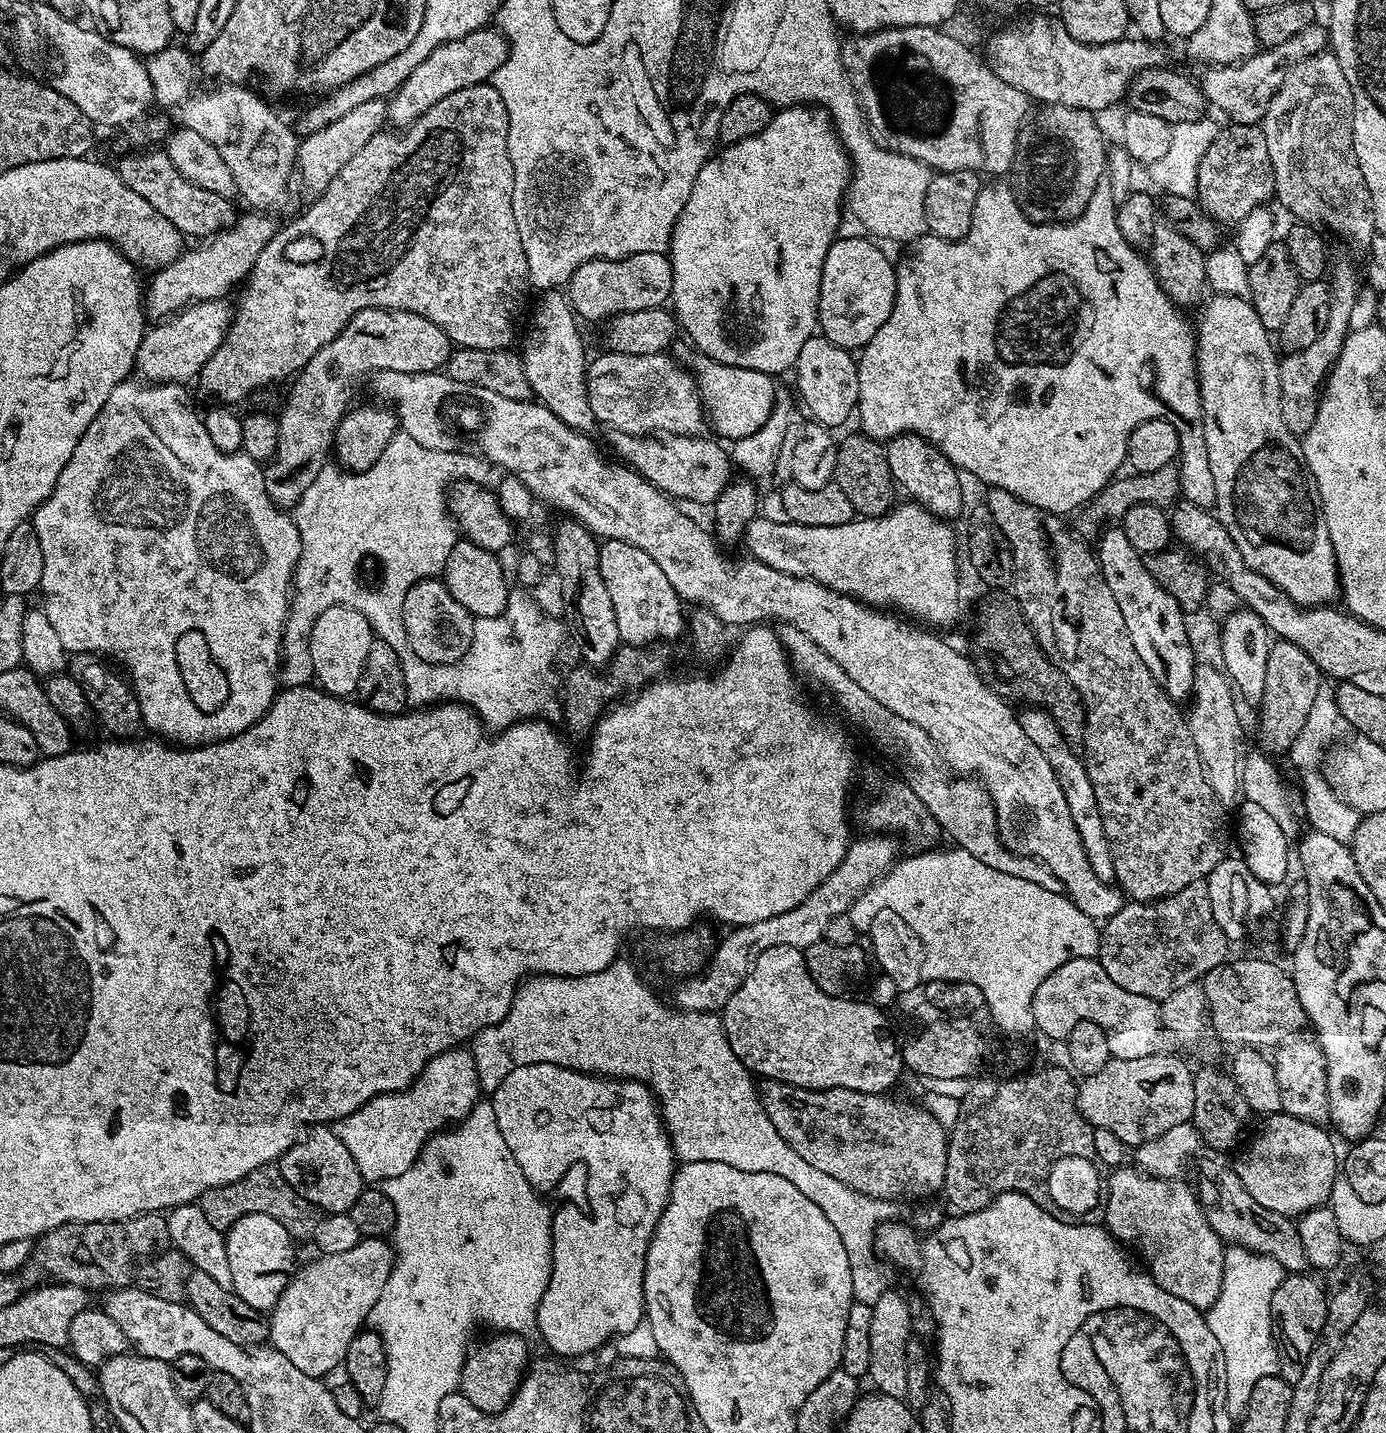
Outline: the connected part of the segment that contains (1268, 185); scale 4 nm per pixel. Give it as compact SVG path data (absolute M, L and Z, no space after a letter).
M1229 123L1227 127L1221 127L1217 131L1210 150L1198 166L1195 199L1202 211L1211 216L1217 225L1236 226L1244 219L1245 213L1261 202L1271 201L1275 197L1276 183L1270 150L1266 150L1263 127L1234 123Z

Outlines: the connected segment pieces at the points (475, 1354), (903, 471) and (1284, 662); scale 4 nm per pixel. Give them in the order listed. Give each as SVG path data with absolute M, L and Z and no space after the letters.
M492 1334L489 1337L485 1344L477 1343L464 1359L459 1391L470 1398L478 1410L493 1413L507 1408L520 1389L520 1381L529 1367L528 1344L524 1341L527 1339L520 1334Z
M903 432L901 436L894 436L887 441L886 455L893 481L899 485L902 492L904 487L904 492L908 495L905 497L925 508L931 516L952 522L960 511L965 511L964 488L960 485L961 473L956 465L951 464L926 438L913 432Z
M1277 639L1271 645L1266 658L1266 690L1258 705L1260 711L1260 744L1265 753L1284 752L1302 734L1306 718L1316 701L1316 695L1322 690L1322 673L1319 666L1296 644L1288 640Z

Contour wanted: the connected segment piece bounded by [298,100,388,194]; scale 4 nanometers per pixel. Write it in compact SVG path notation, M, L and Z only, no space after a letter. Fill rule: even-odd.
M384 100L362 102L362 106L354 106L350 114L342 114L342 118L330 122L322 130L307 133L299 141L300 172L303 172L305 182L313 188L313 193L323 193L324 187L331 182L334 174L338 174L338 170L342 170L342 166L346 166L346 162L350 162L350 158L354 158L354 154L358 154L358 150L362 150L366 142L370 142L370 138L377 136L385 127L387 118L388 105Z

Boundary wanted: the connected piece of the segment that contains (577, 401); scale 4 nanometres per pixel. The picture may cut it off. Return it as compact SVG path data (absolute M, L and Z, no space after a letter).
M548 290L541 296L544 297L541 298L540 305L532 316L532 325L524 336L524 352L522 351L524 369L532 387L532 396L539 403L546 405L558 418L562 418L566 426L577 430L588 430L588 427L594 424L594 417L588 401L589 381L586 379L586 368L584 372L584 340L580 337L579 326L576 325L578 317L563 291Z

